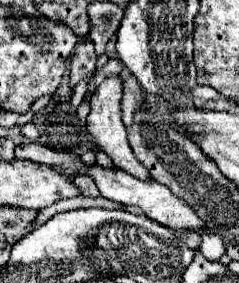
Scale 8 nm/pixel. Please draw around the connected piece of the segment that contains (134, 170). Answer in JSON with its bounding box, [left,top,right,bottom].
[88,76,150,180]

